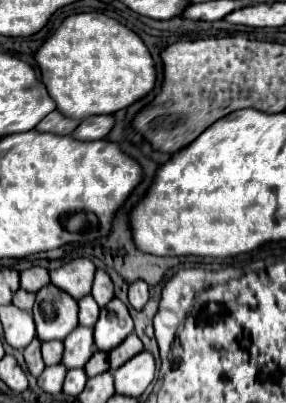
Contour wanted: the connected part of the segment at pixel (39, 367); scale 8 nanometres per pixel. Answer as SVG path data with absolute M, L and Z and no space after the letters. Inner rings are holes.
M33 339L33 341L29 343L29 347L23 351L25 363L27 363L29 373L31 373L33 377L39 377L41 371L45 369L45 363L43 363L43 359L41 359L41 351L39 351L39 345L41 345L41 341L39 341L39 339Z

